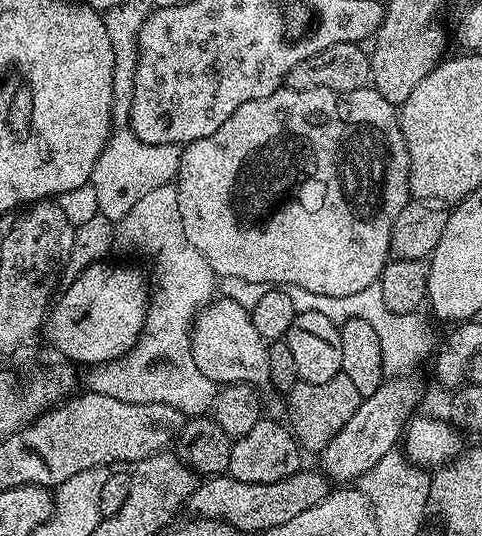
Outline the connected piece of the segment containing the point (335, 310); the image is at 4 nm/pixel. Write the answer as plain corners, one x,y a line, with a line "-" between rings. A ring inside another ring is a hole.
381,281
373,282
363,291
354,292
349,296
323,296
316,292
310,292
308,288
297,287
296,284
284,284
279,290
286,293
291,299
292,308
298,314
304,312
319,312
328,320
341,326
348,319
360,319
367,321
376,331
380,339
382,373
385,377
399,377
402,373
426,356
439,345
440,336
429,328
426,321
418,321
417,315
412,313
396,313
388,308
384,301
383,286

